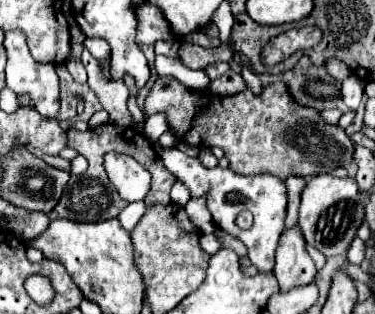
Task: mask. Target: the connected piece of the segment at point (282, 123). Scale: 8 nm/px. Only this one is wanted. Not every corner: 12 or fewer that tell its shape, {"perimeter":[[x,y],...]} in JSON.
{"perimeter":[[157,77],[145,119],[237,175],[347,167],[345,129],[287,83],[213,95]]}

